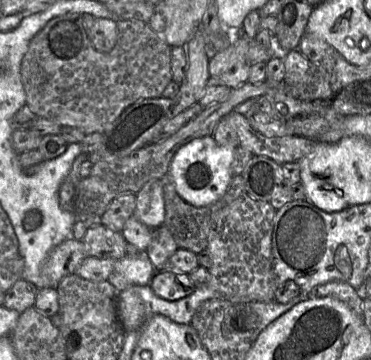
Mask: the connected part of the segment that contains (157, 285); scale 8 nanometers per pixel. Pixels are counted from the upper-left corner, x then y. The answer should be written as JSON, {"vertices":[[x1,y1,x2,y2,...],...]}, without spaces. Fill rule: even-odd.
{"vertices":[[164,270,156,271,150,281,150,287,155,295,168,301,182,299,195,289,188,274]]}

